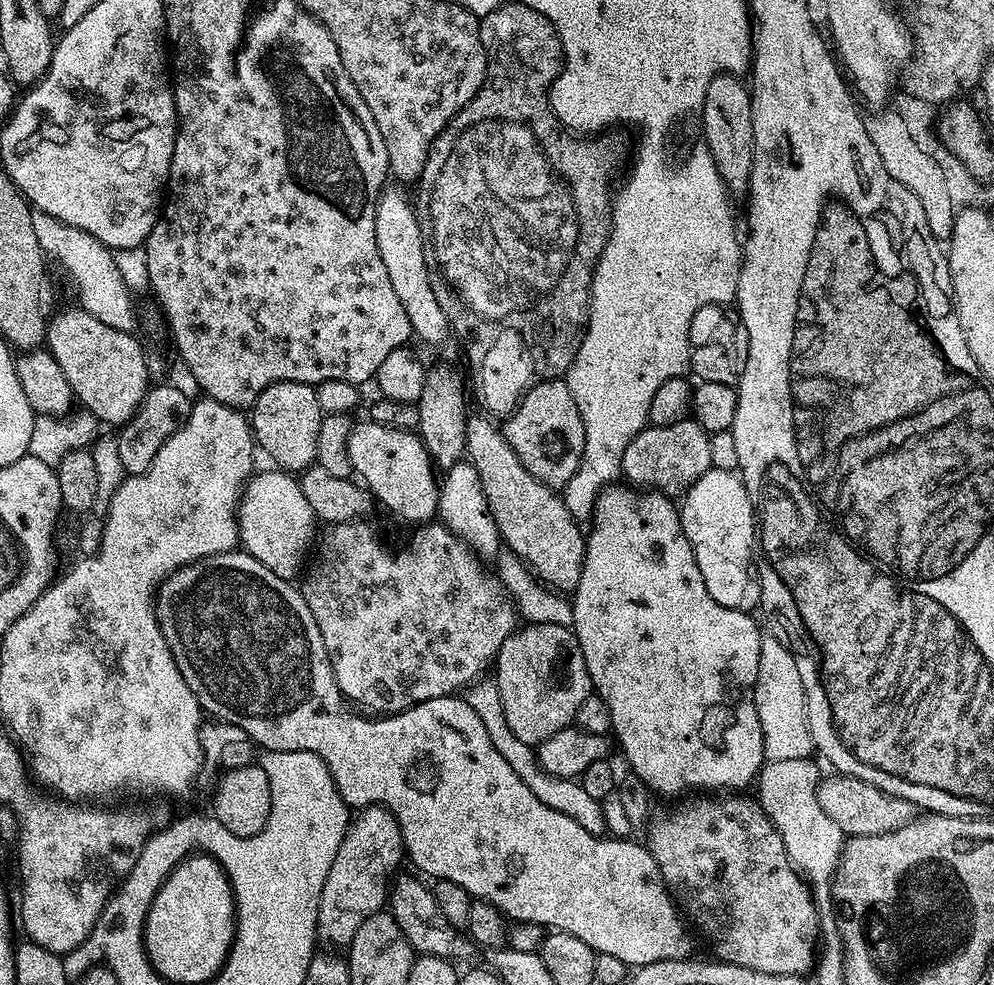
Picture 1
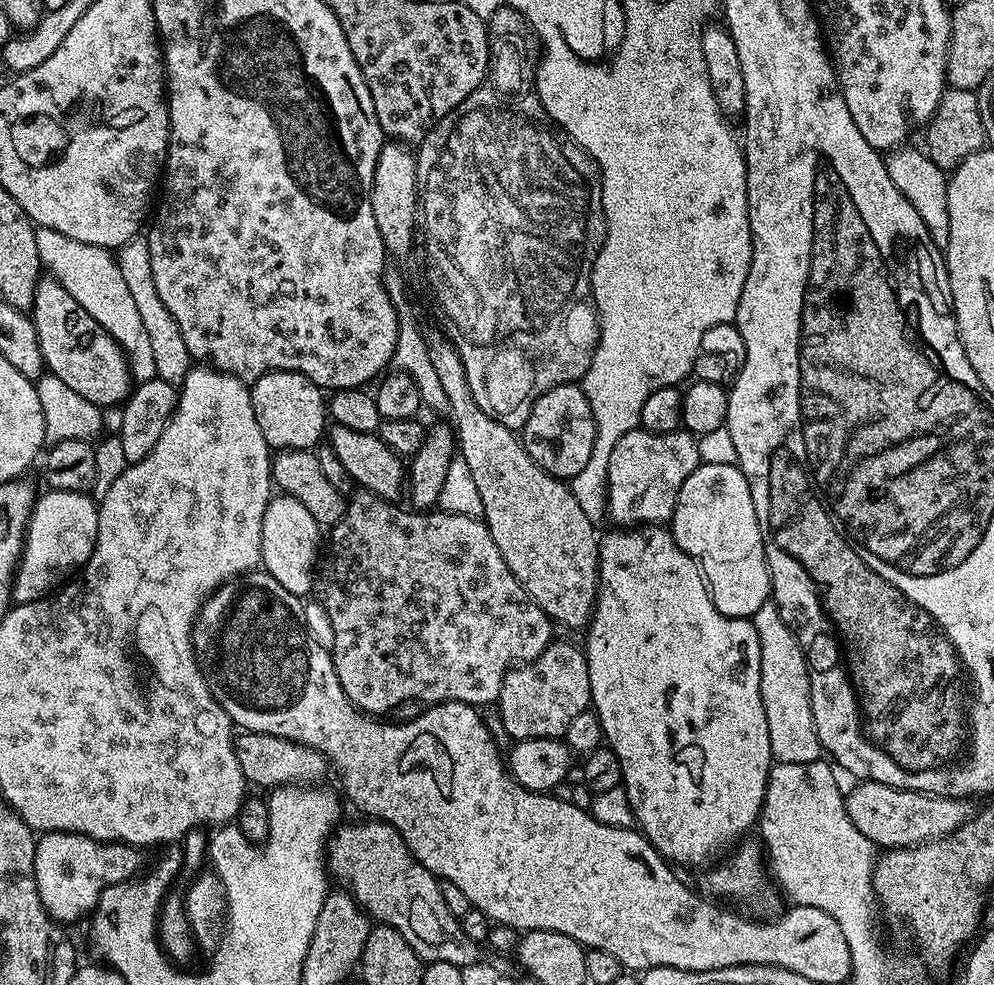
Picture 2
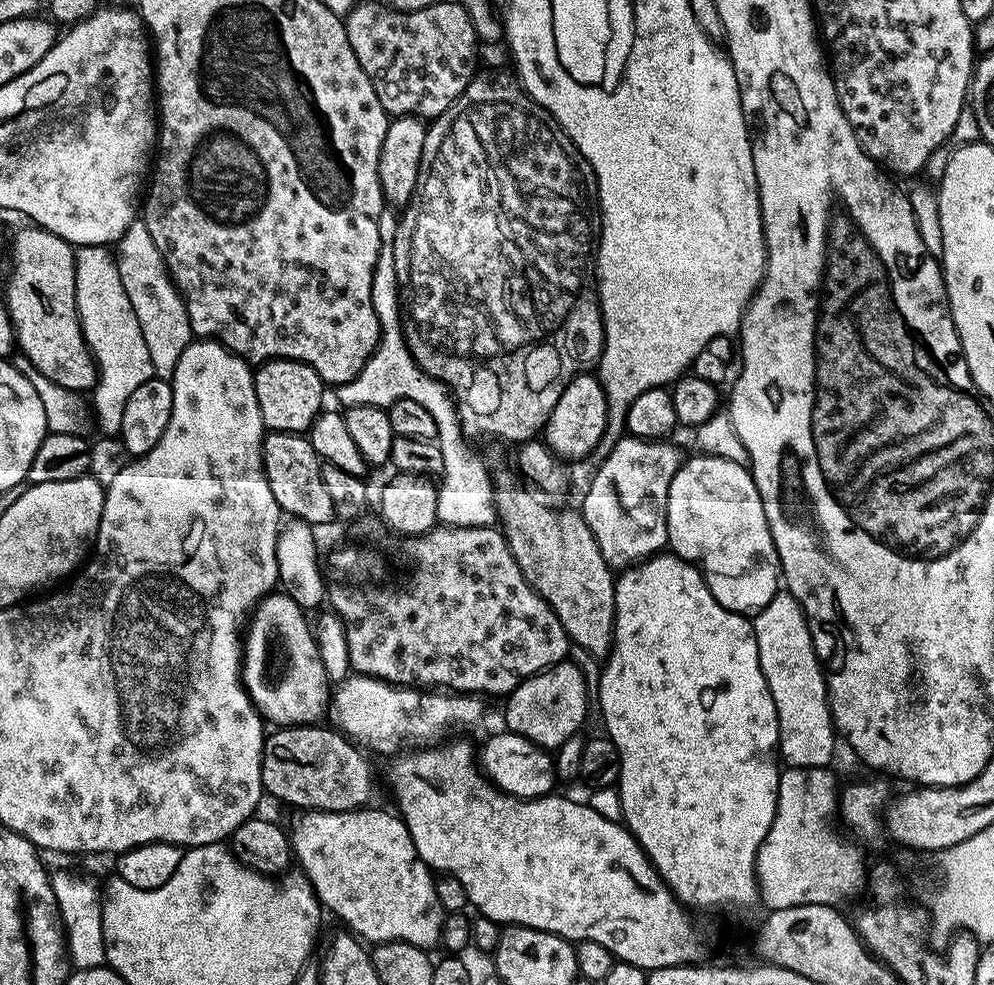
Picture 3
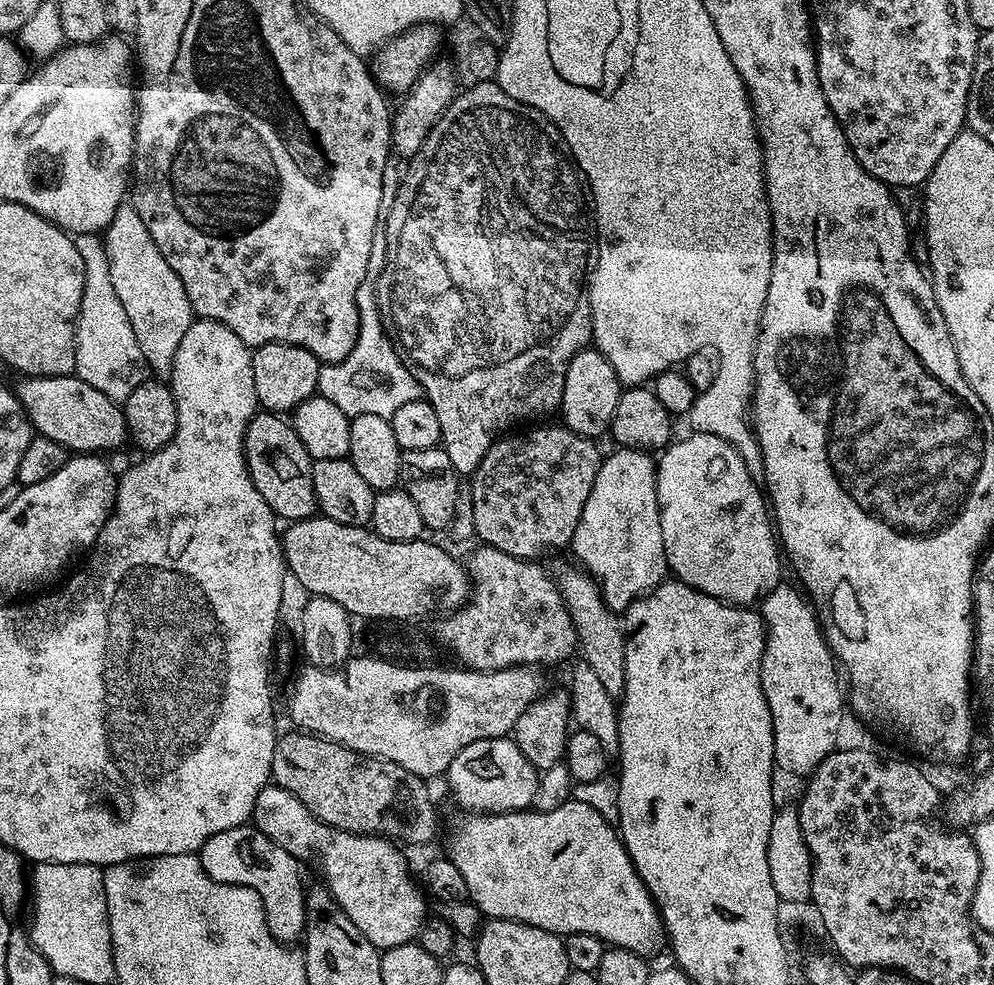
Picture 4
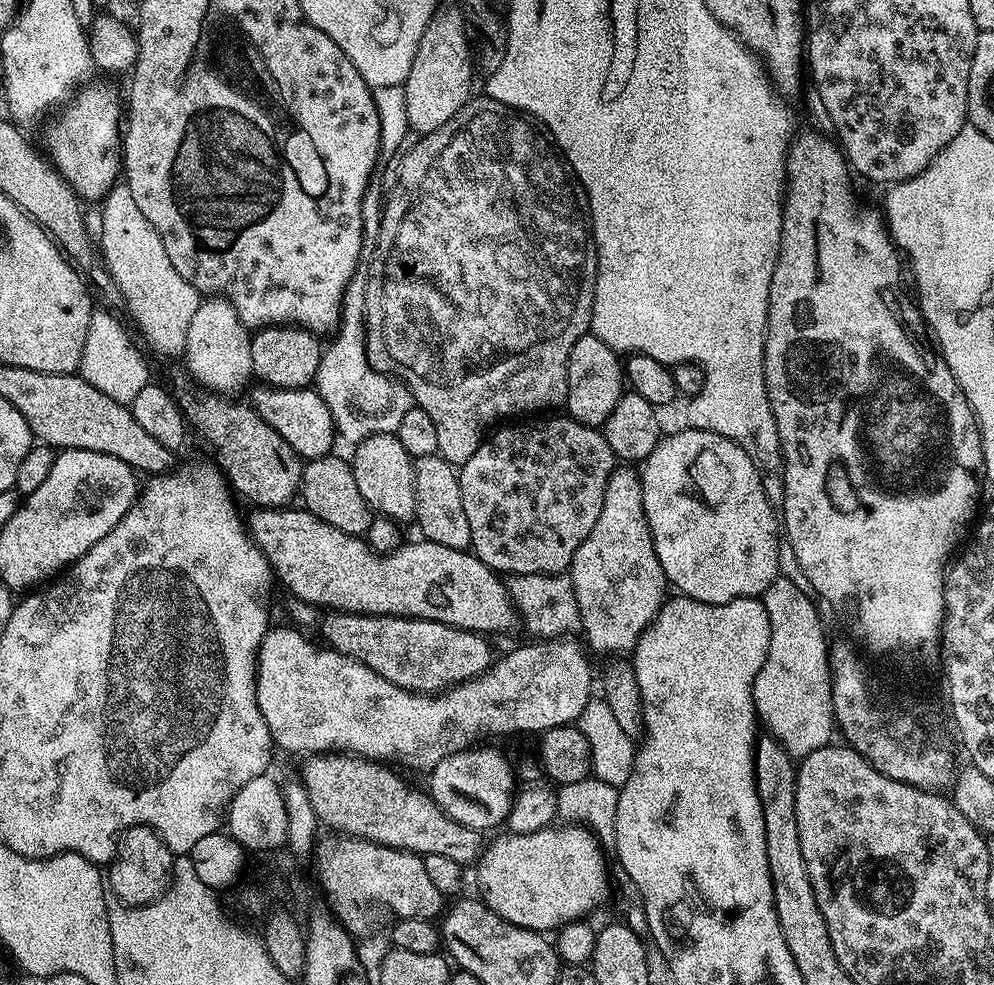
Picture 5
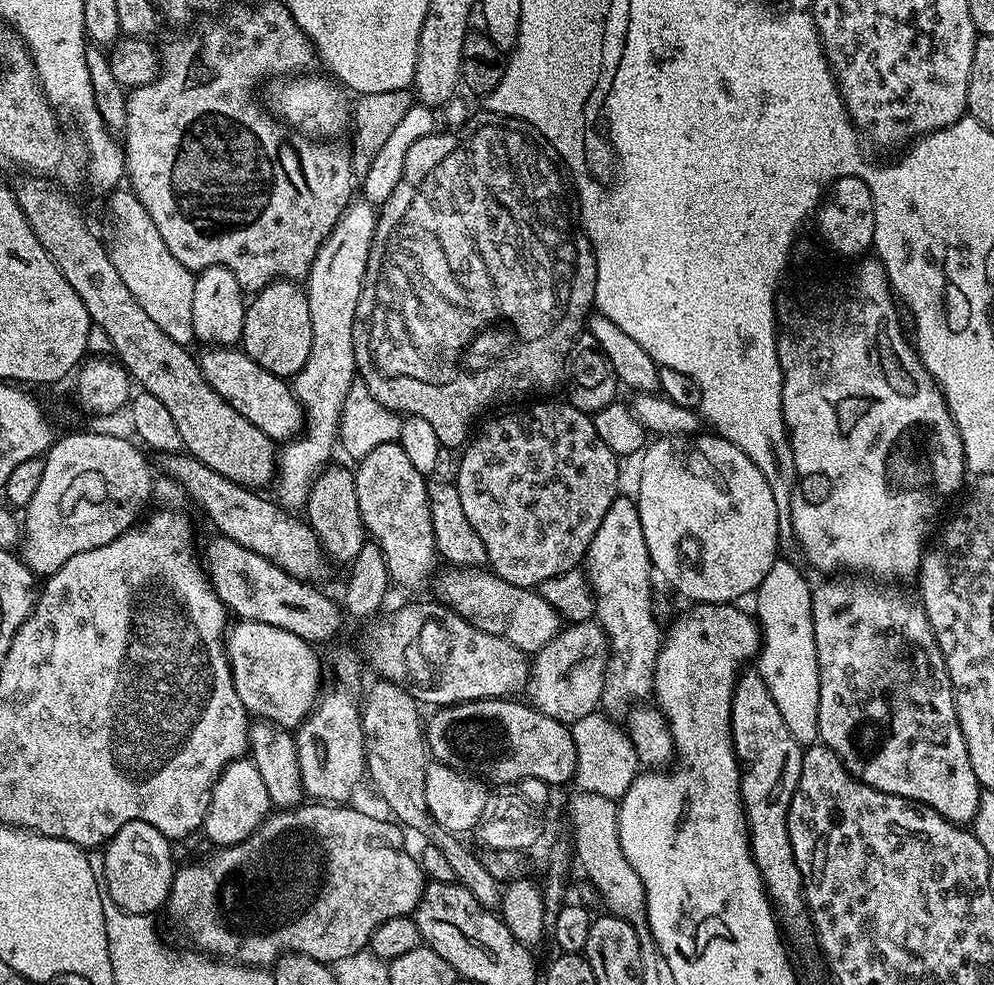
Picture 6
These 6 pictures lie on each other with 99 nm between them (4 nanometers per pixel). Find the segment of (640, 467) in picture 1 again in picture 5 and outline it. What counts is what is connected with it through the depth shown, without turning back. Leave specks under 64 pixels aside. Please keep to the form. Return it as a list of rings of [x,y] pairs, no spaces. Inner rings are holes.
[[[620,466],[612,473],[610,482],[606,486],[606,498],[602,502],[602,514],[598,514],[594,530],[586,534],[586,542],[582,542],[578,550],[574,550],[570,567],[574,594],[578,598],[580,607],[583,639],[593,653],[601,652],[604,656],[609,655],[608,657],[613,654],[628,654],[635,649],[638,638],[652,625],[658,610],[664,604],[666,599],[664,591],[670,588],[670,583],[664,576],[662,565],[658,560],[658,554],[654,550],[652,531],[648,525],[646,510],[642,506],[640,477],[628,468],[631,467]]]

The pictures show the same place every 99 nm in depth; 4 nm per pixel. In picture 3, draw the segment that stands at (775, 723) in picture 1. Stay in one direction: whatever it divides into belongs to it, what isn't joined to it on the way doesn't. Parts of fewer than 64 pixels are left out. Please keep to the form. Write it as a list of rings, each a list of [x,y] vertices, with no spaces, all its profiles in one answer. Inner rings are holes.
[[[779,590],[760,612],[751,617],[751,621],[754,638],[758,642],[758,662],[762,666],[770,698],[774,698],[774,710],[778,710],[779,759],[789,768],[828,768],[832,755],[836,752],[838,733],[832,723],[832,711],[828,705],[828,681],[820,659],[816,656],[808,620],[804,617],[800,600],[787,590]]]

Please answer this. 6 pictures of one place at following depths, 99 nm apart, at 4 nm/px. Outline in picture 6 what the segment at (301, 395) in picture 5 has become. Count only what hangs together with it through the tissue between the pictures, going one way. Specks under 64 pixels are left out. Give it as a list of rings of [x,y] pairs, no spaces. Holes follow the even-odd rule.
[[[208,346],[198,356],[200,370],[204,381],[242,418],[250,418],[262,434],[269,436],[274,442],[295,440],[304,430],[304,407],[297,401],[289,381],[282,376],[270,374],[270,370],[262,370],[258,362],[250,359],[244,351],[236,346]]]

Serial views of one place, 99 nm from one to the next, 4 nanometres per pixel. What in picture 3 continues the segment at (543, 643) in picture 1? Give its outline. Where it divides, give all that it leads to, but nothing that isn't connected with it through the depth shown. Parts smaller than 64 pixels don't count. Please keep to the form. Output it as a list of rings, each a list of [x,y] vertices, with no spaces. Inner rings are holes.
[[[561,662],[545,672],[535,672],[522,680],[506,697],[504,708],[507,731],[524,736],[540,748],[555,750],[566,742],[566,738],[581,731],[588,716],[590,689],[582,670],[571,662]]]

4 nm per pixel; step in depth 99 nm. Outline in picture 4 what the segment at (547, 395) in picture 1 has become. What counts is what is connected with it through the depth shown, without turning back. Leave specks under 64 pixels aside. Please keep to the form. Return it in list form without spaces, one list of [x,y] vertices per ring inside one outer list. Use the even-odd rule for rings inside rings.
[[[589,346],[575,356],[566,370],[566,386],[562,390],[562,398],[558,409],[559,415],[564,415],[562,419],[563,427],[579,436],[589,438],[600,438],[600,435],[607,433],[612,426],[614,410],[618,407],[618,398],[622,391],[622,385],[618,374],[614,374],[614,366],[610,366],[608,359],[603,356],[595,347]]]

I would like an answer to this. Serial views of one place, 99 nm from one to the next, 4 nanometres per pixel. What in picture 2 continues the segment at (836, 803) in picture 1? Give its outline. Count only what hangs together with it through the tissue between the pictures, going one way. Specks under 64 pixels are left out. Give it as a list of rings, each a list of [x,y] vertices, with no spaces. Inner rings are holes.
[[[873,780],[857,783],[857,788],[844,797],[846,814],[851,822],[872,842],[877,849],[911,848],[914,844],[925,844],[927,840],[936,840],[939,836],[958,830],[974,815],[973,801],[959,796],[932,796],[929,792],[911,792],[905,788],[895,788],[879,784]]]

